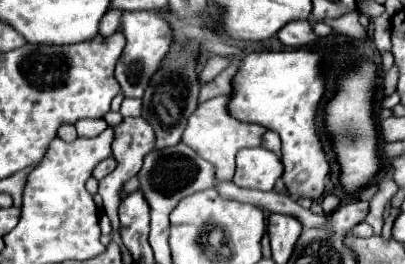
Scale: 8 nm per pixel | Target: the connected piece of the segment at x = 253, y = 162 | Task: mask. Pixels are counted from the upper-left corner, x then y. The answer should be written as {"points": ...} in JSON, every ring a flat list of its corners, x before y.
{"points":[[244,148,238,152,236,156,236,174,232,178,232,182,240,188,250,188,250,190,272,190,274,188,274,182,282,176,282,162,280,158,266,150,266,148]]}

